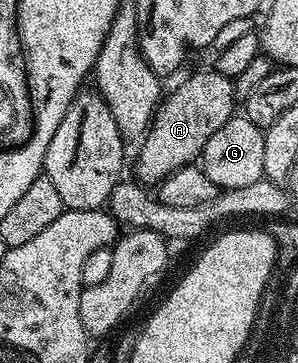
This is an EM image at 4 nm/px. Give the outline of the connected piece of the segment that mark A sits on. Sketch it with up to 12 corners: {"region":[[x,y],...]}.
{"region":[[214,68],[161,101],[135,181],[193,165],[238,99]]}

